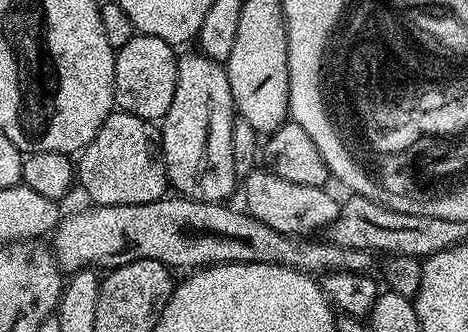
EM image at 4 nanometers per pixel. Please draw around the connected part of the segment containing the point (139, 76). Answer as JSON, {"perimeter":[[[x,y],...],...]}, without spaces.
{"perimeter":[[[136,33],[115,55],[115,106],[138,118],[162,120],[177,88],[176,47],[157,36]]]}

